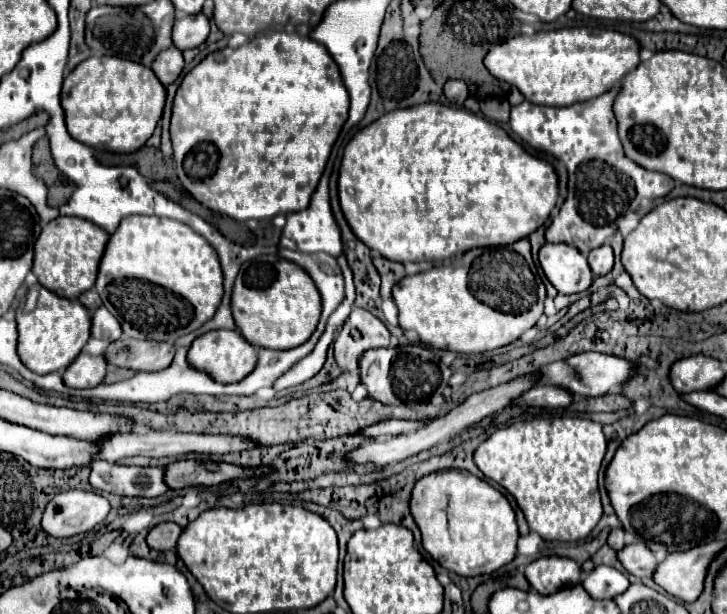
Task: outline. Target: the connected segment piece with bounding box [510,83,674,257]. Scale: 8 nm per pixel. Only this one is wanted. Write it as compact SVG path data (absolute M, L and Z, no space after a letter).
M620 83L596 99L574 103L570 107L540 107L522 101L510 115L510 129L524 143L566 165L568 197L544 231L544 237L548 243L566 243L576 247L584 257L616 233L616 221L620 217L640 209L644 199L666 197L674 189L674 181L668 175L646 171L624 155L616 133L616 117L612 113L612 103L618 91Z

